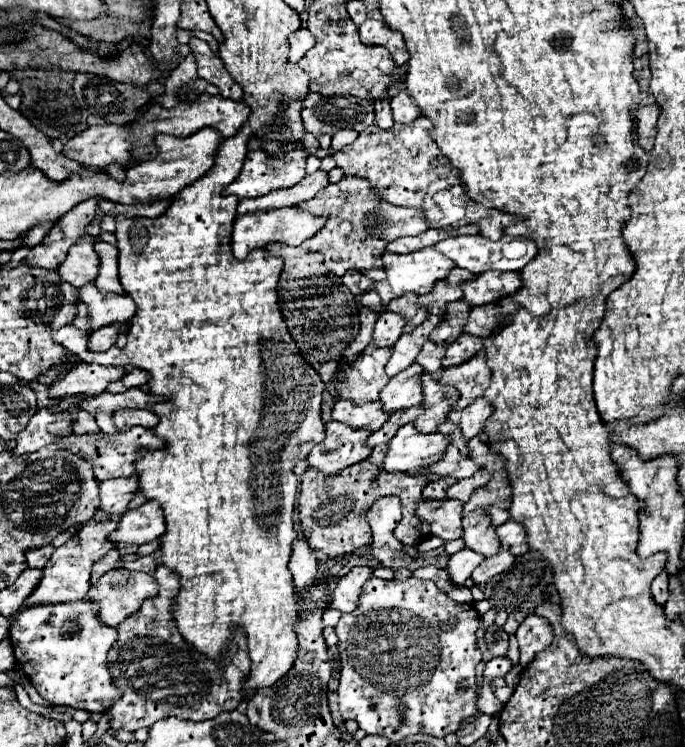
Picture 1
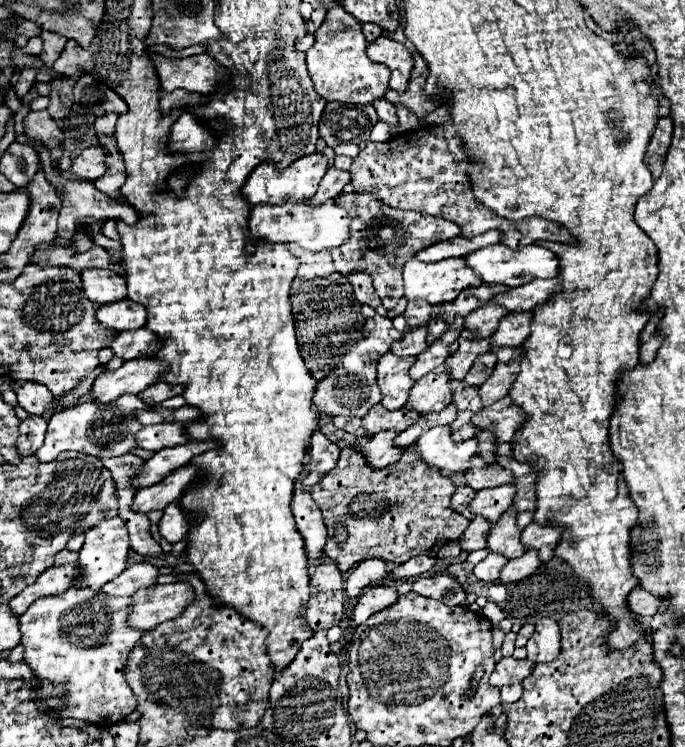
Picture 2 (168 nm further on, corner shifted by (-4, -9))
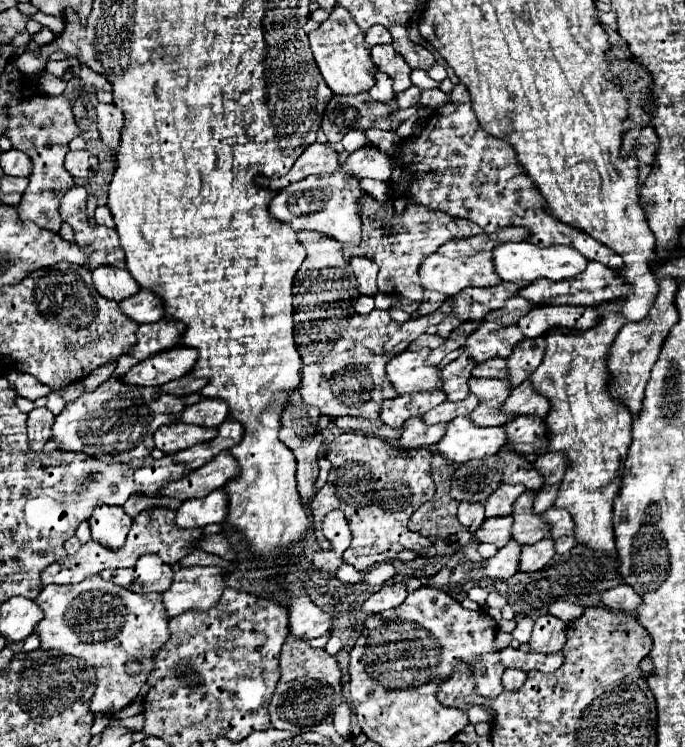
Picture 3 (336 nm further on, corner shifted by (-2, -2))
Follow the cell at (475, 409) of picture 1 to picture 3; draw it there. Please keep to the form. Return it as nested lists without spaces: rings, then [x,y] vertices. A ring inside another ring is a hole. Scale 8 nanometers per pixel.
[[[527,379],[525,383],[521,383],[519,387],[515,387],[511,391],[511,395],[505,401],[503,413],[511,413],[511,415],[537,415],[537,417],[545,417],[549,413],[549,399],[541,393],[537,393],[531,385],[531,381]]]

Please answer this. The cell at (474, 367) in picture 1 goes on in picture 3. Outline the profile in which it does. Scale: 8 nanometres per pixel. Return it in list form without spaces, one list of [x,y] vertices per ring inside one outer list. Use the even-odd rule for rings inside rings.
[[[545,337],[525,339],[513,349],[513,355],[507,359],[509,365],[509,381],[517,387],[521,385],[541,363],[545,355]]]

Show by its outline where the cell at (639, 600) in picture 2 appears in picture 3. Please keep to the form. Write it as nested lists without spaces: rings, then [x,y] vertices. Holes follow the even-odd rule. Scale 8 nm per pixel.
[[[617,585],[601,595],[601,603],[611,611],[635,611],[641,605],[641,597],[629,585]]]

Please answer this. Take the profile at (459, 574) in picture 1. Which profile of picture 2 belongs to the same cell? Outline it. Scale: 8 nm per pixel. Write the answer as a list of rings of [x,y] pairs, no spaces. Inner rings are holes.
[[[489,554],[485,560],[481,560],[477,566],[475,566],[475,576],[483,582],[495,582],[499,578],[499,570],[503,568],[503,564],[507,562],[505,556],[499,556],[499,554]]]

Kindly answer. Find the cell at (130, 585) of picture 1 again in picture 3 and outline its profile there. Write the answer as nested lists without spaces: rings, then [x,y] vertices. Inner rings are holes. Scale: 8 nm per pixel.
[[[181,567],[175,573],[171,589],[163,593],[163,605],[169,617],[215,607],[223,595],[227,573],[221,567]]]

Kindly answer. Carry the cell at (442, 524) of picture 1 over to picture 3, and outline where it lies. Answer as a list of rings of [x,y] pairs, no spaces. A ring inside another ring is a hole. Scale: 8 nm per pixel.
[[[491,517],[485,519],[483,527],[475,533],[475,539],[481,543],[493,543],[497,547],[503,547],[511,541],[511,525],[513,517]]]

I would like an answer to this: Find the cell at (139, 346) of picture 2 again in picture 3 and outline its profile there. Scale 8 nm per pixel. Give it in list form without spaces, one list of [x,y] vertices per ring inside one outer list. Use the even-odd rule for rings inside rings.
[[[161,319],[157,323],[139,325],[137,331],[137,345],[133,347],[133,357],[143,361],[147,357],[153,357],[153,353],[161,353],[167,349],[175,349],[181,345],[181,337],[185,333],[185,325],[175,319]]]

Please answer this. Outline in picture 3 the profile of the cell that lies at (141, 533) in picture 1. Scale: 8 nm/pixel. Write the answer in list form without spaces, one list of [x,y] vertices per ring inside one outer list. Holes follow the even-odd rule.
[[[217,489],[201,499],[189,499],[183,501],[183,505],[177,509],[177,527],[193,529],[193,527],[205,527],[211,523],[223,523],[227,519],[227,507],[229,497],[225,489]]]

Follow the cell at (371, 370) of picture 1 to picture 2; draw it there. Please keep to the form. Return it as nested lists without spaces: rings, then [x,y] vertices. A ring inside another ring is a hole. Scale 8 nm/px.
[[[391,352],[383,354],[377,362],[377,386],[381,390],[381,406],[399,410],[407,404],[407,392],[413,380],[407,376],[413,358],[399,358]]]

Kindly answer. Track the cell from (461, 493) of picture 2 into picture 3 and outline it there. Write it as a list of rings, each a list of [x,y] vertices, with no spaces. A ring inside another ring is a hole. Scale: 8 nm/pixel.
[[[463,501],[459,505],[459,523],[467,527],[467,531],[473,535],[481,523],[485,521],[485,509],[479,505],[469,505],[467,501]]]

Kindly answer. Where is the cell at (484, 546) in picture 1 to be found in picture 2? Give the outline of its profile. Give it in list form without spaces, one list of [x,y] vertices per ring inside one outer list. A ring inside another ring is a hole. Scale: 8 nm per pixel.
[[[507,510],[491,524],[487,534],[487,550],[505,558],[519,558],[525,550],[519,544],[519,528],[515,524],[515,510]]]

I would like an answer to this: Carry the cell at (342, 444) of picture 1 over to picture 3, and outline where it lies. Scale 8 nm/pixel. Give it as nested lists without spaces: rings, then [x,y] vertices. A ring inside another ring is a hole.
[[[411,417],[403,425],[403,435],[399,439],[399,445],[403,449],[421,449],[431,447],[439,443],[439,439],[445,435],[445,423],[427,425],[421,417]]]

